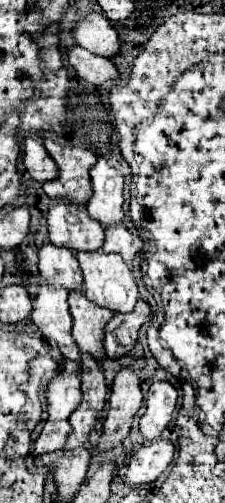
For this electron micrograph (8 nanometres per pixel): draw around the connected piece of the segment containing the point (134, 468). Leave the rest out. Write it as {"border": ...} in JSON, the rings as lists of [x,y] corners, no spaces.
{"border":[[[159,437],[155,441],[149,441],[147,445],[143,445],[133,453],[131,463],[127,467],[125,483],[129,487],[141,483],[153,483],[173,461],[173,455],[175,455],[175,447],[169,439]]]}

